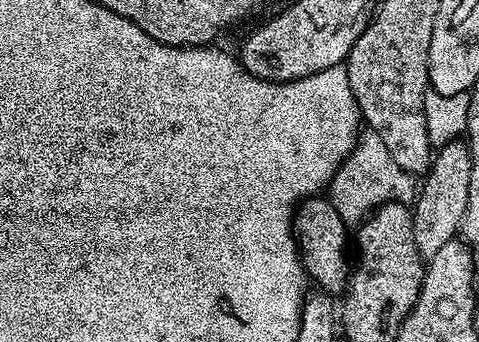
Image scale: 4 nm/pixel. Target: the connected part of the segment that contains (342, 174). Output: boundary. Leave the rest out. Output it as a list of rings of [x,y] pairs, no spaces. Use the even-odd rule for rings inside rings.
[[[367,130],[356,140],[355,149],[345,158],[343,165],[335,171],[329,185],[329,199],[337,214],[341,214],[344,224],[358,226],[383,204],[398,202],[410,205],[417,195],[415,180],[412,173],[397,166],[393,154],[389,154],[377,133]]]

